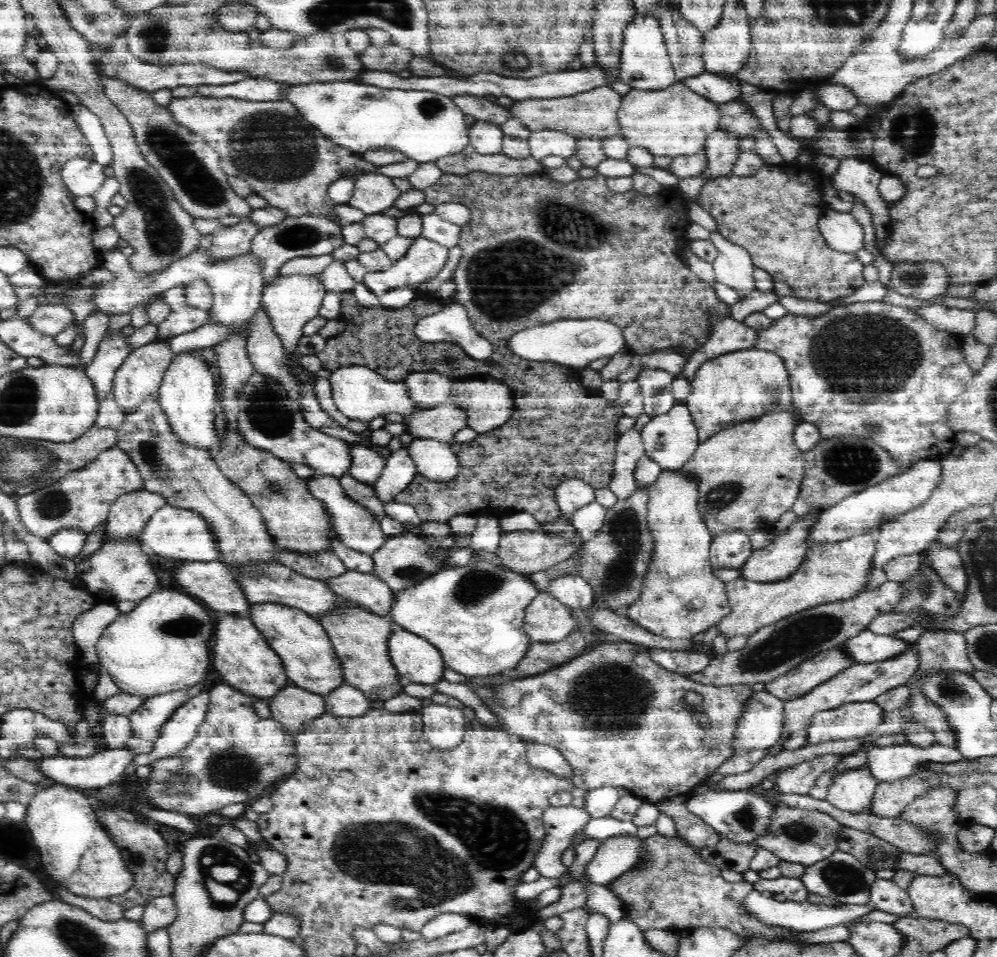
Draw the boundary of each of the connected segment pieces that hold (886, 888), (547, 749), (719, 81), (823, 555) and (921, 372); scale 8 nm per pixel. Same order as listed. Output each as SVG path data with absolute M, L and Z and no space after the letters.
M877 878L870 888L871 903L878 910L898 916L906 916L914 911L908 893L892 879Z
M526 741L526 750L527 760L532 766L546 769L564 777L565 780L573 780L573 767L568 764L568 761L558 749L547 744Z
M708 71L685 78L683 82L692 91L716 104L732 102L742 94L741 81Z
M868 533L835 543L814 545L807 550L804 562L793 575L782 582L759 583L739 577L725 584L730 612L717 624L725 638L747 636L767 624L807 608L839 600L848 600L861 594L873 571L875 540Z
M883 301L854 302L854 304L844 304L844 306L833 308L827 314L819 317L802 317L788 314L784 318L773 321L768 328L760 328L753 348L774 352L782 357L791 382L792 407L795 414L800 421L815 424L821 432L822 439L830 440L834 436L872 437L874 442L890 453L890 457L897 460L898 464L909 464L910 467L922 460L940 461L942 458L951 455L955 443L955 432L950 429L950 425L947 423L948 406L966 390L975 375L972 367L966 362L963 339L956 333L938 330L933 324L917 316L909 308L892 306L892 304L886 304Z

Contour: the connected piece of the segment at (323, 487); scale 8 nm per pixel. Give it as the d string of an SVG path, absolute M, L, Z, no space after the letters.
M316 473L313 478L307 480L307 487L312 496L324 501L325 508L328 508L328 513L332 516L333 532L336 532L337 538L344 546L370 555L385 543L387 537L382 533L376 517L362 508L362 505L354 503L350 497L344 495L344 489L340 486L336 476L324 476Z

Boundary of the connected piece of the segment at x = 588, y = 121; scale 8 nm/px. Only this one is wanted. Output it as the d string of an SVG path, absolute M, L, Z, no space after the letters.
M610 84L593 88L572 96L560 96L558 98L530 98L530 100L518 100L505 103L510 114L518 118L530 131L544 129L566 132L577 138L598 137L599 139L620 135L618 126L618 109L622 104L623 95L614 91Z

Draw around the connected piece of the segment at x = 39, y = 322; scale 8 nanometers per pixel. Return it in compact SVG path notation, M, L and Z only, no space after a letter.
M59 303L38 304L29 320L32 328L44 336L55 336L64 328L70 328L75 324L74 312Z

